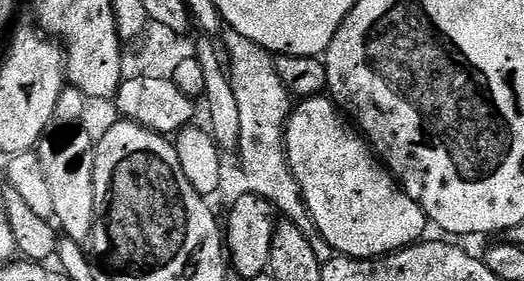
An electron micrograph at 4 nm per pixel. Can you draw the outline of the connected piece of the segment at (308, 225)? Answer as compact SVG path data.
M225 29L223 38L226 71L231 79L234 97L238 100L241 132L238 165L246 176L249 194L265 198L283 221L294 223L298 232L310 240L310 248L314 248L314 256L318 256L321 264L328 262L334 256L333 248L322 236L322 232L318 232L292 170L288 167L288 153L284 151L284 129L288 126L288 115L292 112L294 102L278 76L276 58L266 48L254 44L254 40L246 40L246 36L237 30Z

